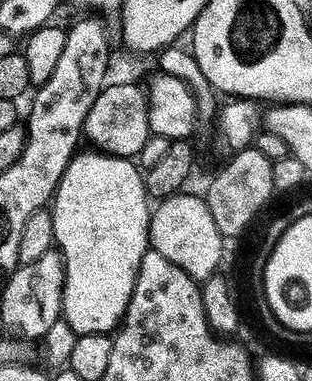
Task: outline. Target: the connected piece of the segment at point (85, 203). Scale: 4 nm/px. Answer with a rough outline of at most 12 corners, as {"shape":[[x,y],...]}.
{"shape":[[73,157],[50,210],[63,320],[115,334],[154,209],[135,160]]}

